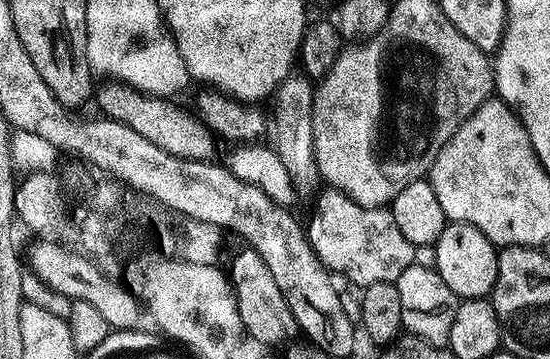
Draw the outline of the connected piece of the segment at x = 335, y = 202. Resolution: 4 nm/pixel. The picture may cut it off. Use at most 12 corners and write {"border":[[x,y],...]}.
{"border":[[321,191],[306,231],[329,273],[363,289],[413,263],[387,207]]}

